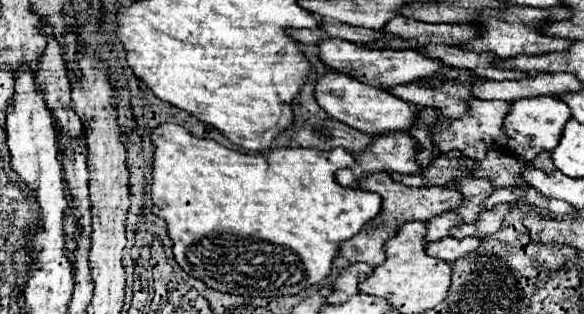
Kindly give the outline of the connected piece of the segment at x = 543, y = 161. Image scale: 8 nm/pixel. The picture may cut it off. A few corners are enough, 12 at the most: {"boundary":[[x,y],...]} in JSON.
{"boundary":[[541,152],[533,160],[535,168],[543,172],[555,170],[551,152]]}

